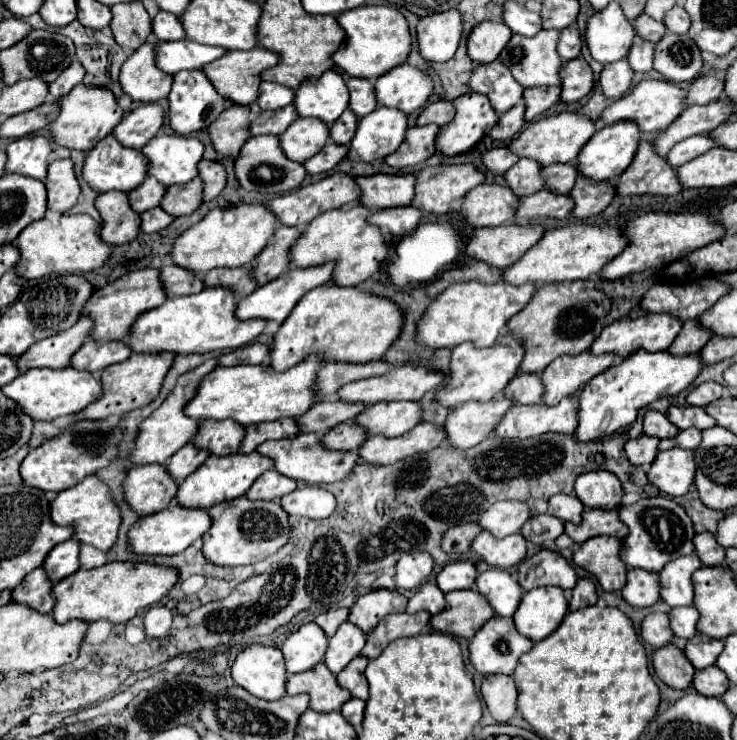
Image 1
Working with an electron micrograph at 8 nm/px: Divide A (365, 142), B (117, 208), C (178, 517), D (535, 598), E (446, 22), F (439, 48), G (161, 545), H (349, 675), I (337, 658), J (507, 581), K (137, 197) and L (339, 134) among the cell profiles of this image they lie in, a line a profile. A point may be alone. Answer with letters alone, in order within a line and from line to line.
A
B
C G
D
E F
H
I
J
K
L

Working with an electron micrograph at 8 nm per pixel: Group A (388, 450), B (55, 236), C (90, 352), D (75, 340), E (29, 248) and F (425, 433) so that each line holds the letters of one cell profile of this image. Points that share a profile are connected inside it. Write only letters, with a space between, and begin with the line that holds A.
A F
B E
C
D

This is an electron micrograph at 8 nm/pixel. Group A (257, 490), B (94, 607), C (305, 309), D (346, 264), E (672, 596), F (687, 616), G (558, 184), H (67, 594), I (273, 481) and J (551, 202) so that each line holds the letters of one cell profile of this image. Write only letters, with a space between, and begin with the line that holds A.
A I
B H
C
D
E
F
G
J

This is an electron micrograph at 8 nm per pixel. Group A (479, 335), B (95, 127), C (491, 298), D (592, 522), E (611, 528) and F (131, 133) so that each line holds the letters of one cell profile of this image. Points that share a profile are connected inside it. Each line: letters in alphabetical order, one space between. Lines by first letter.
A C
B
D E
F

